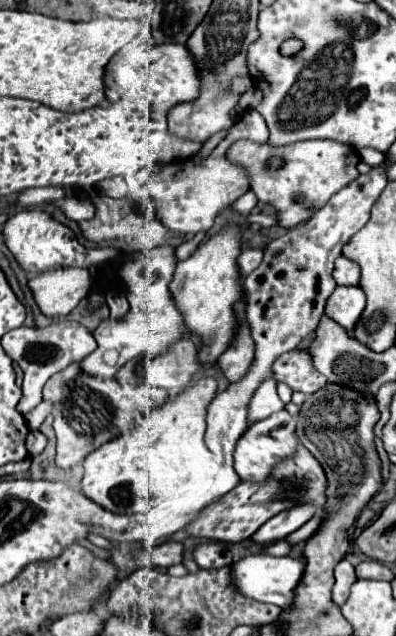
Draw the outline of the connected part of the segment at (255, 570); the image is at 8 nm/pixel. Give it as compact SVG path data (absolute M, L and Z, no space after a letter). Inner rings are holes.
M249 555L229 567L231 573L231 585L239 589L245 597L251 597L261 603L273 603L279 607L287 607L293 601L293 589L297 587L301 575L303 575L303 561L297 561L293 557L271 557L271 555Z

